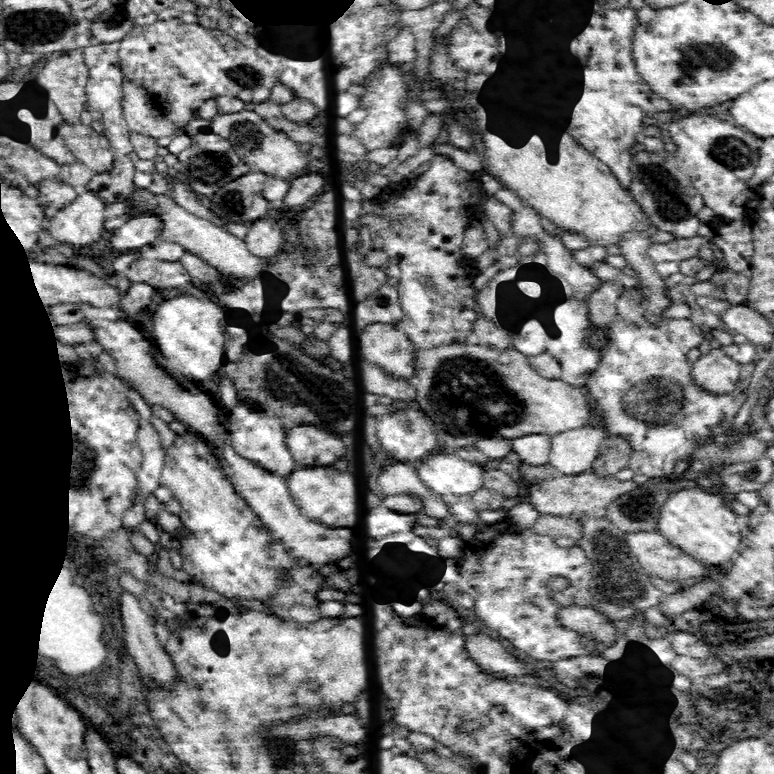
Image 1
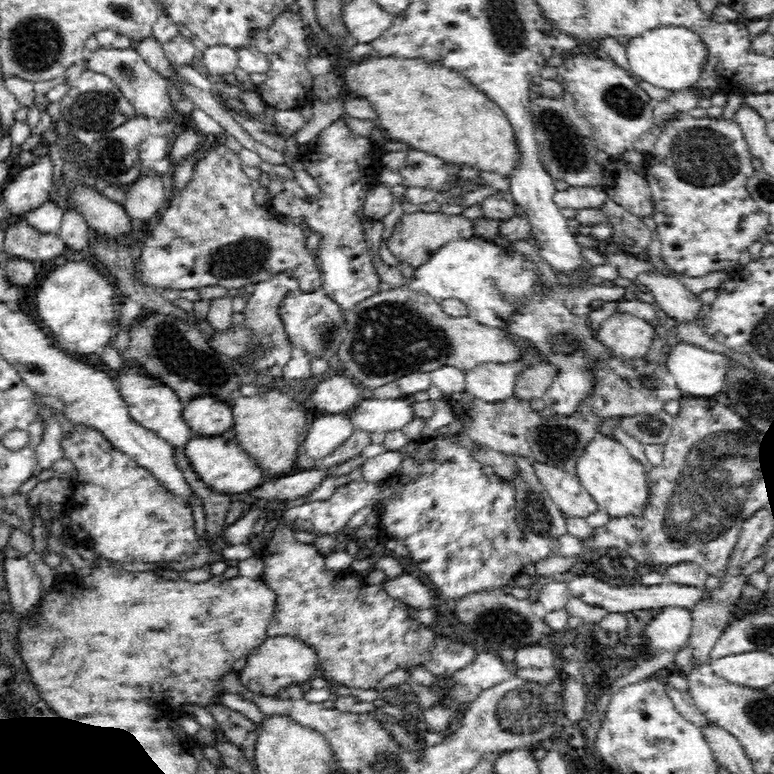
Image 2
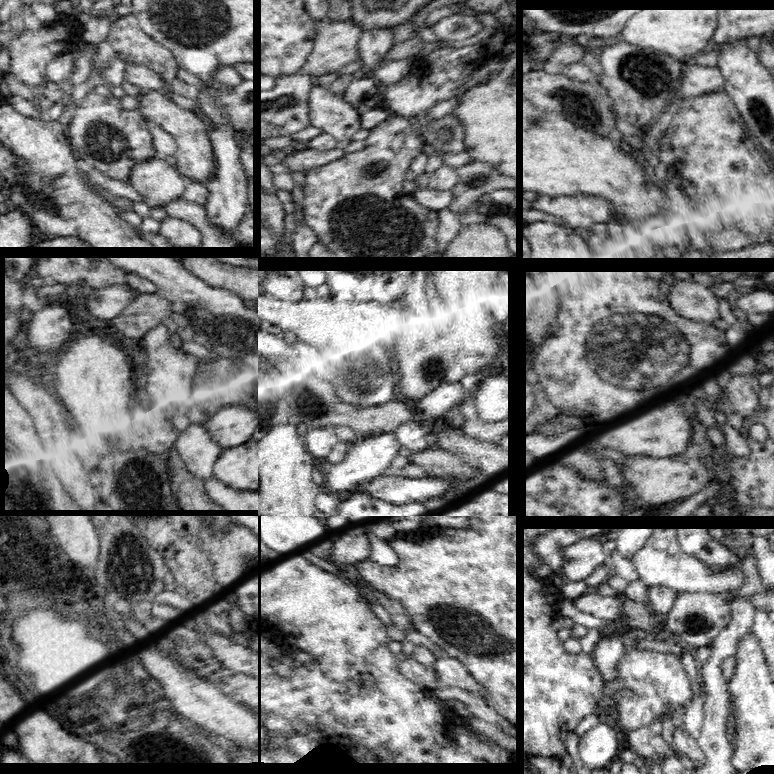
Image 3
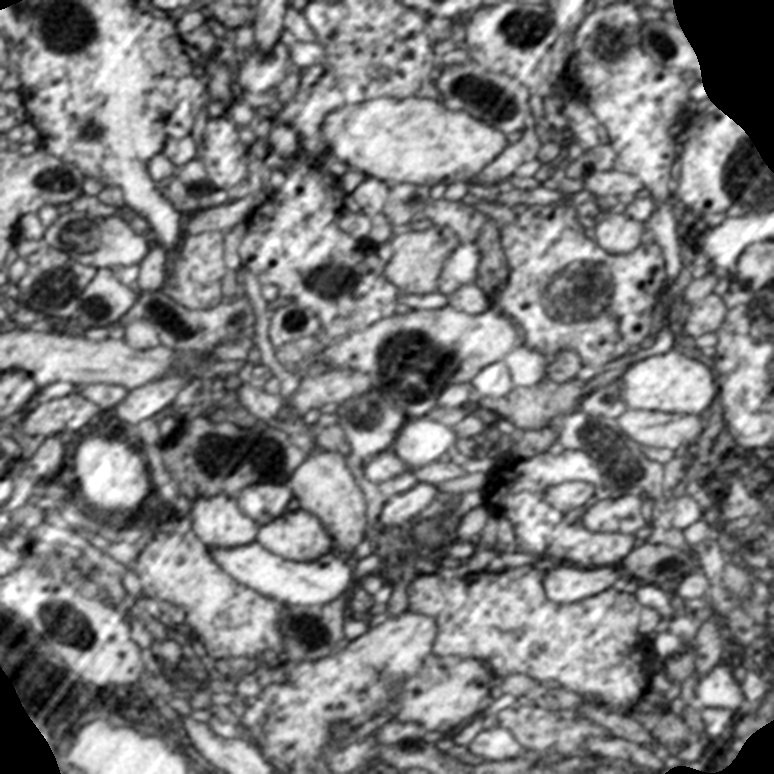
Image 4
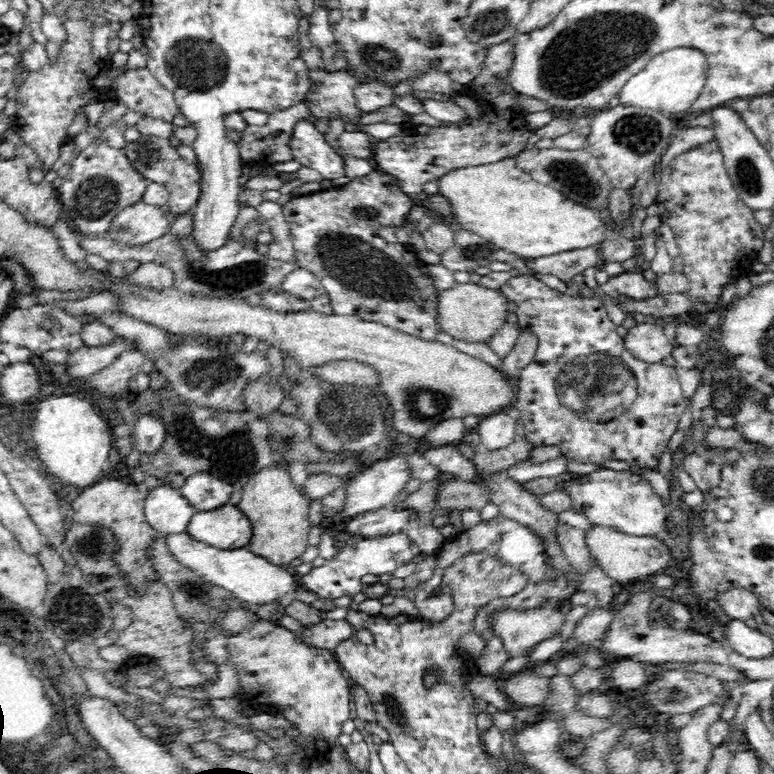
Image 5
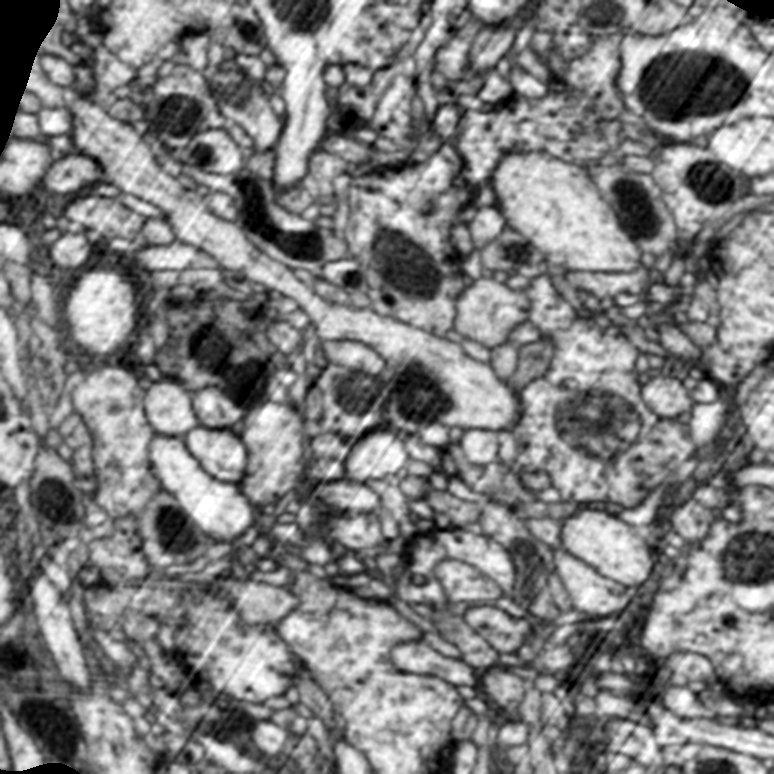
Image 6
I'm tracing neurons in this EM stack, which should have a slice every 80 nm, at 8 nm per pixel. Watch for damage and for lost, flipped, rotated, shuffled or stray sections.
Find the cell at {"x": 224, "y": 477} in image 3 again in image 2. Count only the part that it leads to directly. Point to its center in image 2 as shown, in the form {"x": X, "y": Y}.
{"x": 218, "y": 462}

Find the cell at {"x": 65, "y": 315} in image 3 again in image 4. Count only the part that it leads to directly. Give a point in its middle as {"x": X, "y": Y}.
{"x": 47, "y": 461}

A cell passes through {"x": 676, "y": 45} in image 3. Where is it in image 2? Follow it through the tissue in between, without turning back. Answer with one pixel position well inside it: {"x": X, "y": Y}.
{"x": 671, "y": 59}

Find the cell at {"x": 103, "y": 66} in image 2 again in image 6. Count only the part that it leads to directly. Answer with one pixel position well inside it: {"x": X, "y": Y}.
{"x": 242, "y": 99}

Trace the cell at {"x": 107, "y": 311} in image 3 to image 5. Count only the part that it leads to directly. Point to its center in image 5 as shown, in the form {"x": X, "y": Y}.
{"x": 87, "y": 361}

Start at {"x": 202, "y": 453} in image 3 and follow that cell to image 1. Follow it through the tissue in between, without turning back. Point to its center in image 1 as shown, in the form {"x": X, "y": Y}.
{"x": 257, "y": 437}

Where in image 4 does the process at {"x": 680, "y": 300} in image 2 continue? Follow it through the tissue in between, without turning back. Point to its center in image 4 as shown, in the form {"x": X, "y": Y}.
{"x": 611, "y": 182}

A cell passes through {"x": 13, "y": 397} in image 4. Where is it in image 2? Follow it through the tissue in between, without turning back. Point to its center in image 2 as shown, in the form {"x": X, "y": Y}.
{"x": 29, "y": 191}

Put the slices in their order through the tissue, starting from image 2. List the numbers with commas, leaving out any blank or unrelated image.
2, 1, 4, 6, 5, 3

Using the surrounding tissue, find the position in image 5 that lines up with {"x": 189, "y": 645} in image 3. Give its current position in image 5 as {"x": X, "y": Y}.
{"x": 154, "y": 716}

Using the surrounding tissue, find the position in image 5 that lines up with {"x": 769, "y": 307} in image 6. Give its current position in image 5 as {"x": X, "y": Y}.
{"x": 723, "y": 233}

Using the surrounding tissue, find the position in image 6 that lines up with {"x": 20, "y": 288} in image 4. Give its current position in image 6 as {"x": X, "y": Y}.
{"x": 151, "y": 90}

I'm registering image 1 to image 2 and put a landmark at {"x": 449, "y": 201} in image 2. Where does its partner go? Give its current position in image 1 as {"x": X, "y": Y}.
{"x": 546, "y": 254}

